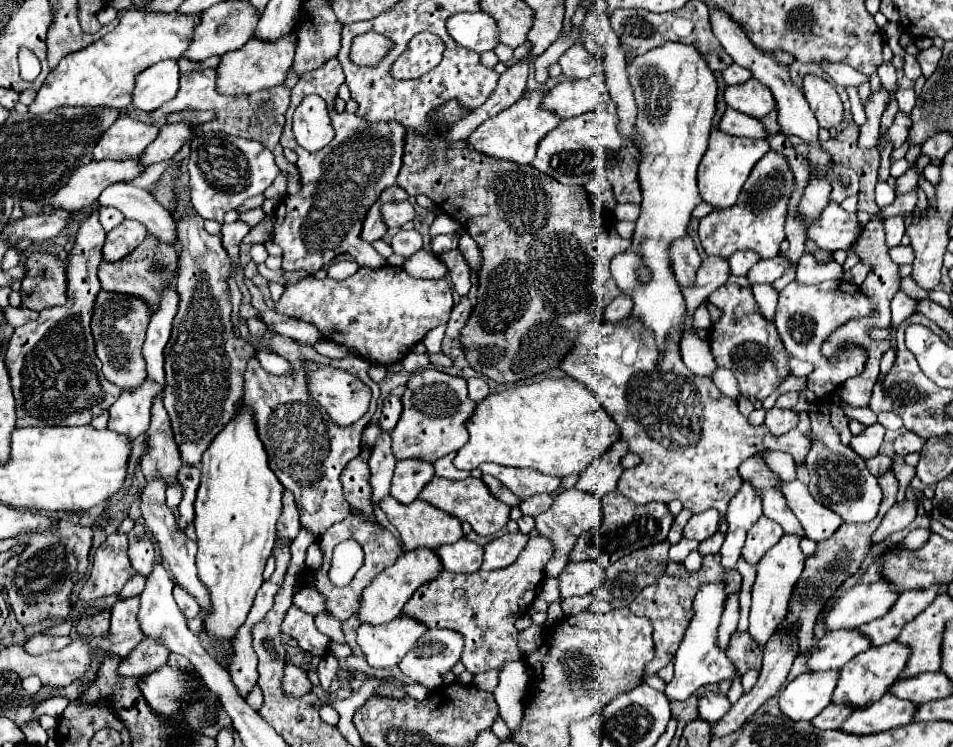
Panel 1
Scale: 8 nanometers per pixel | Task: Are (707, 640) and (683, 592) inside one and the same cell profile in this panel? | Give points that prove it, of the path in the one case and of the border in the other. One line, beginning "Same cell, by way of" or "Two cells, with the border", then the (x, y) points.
Two cells, with the border (673, 660), (676, 651), (679, 649), (681, 638), (683, 638), (685, 630), (692, 620), (693, 598), (696, 596), (699, 586), (705, 582), (722, 581)

